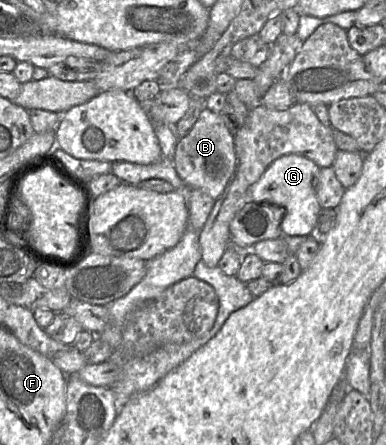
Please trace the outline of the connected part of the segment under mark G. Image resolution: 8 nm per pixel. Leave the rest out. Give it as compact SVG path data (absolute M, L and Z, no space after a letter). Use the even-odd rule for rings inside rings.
M288 154L276 159L262 174L260 179L250 186L249 199L257 203L267 203L274 207L274 213L279 213L281 210L281 229L283 236L316 236L318 216L321 211L321 206L317 200L315 192L315 180L318 176L320 167L308 159L307 157Z

